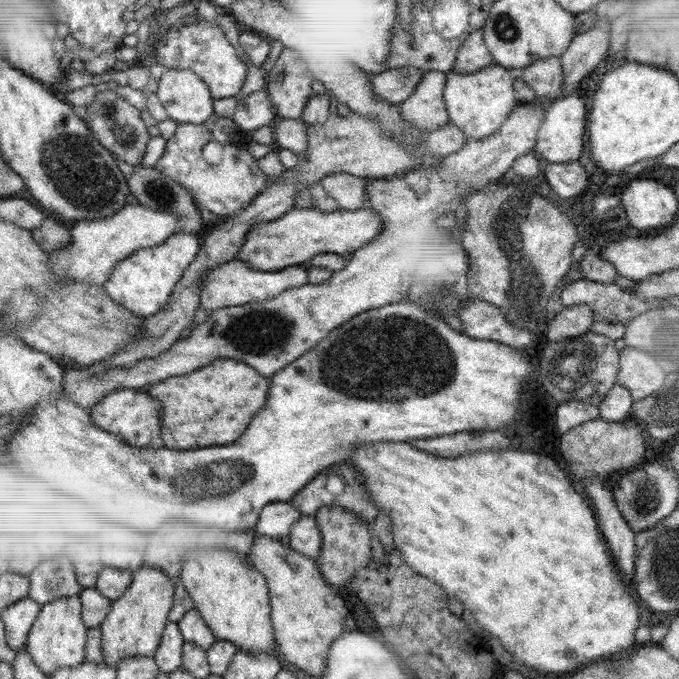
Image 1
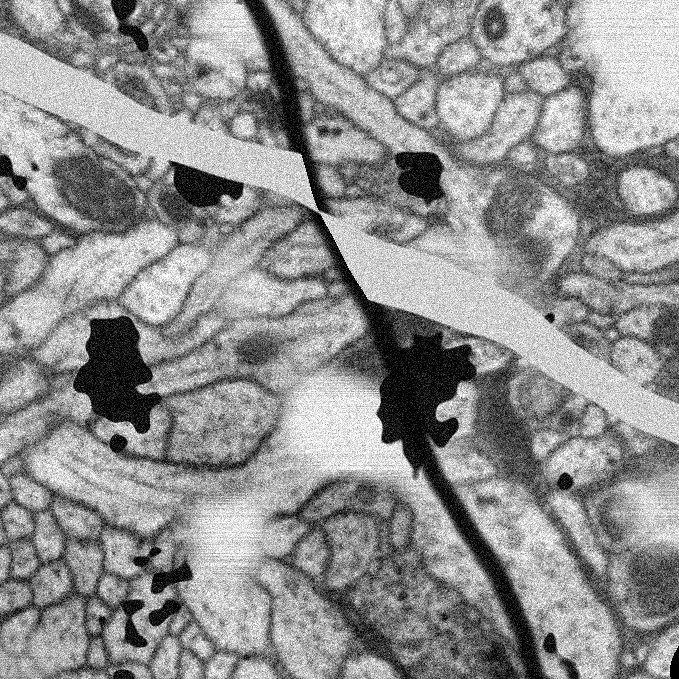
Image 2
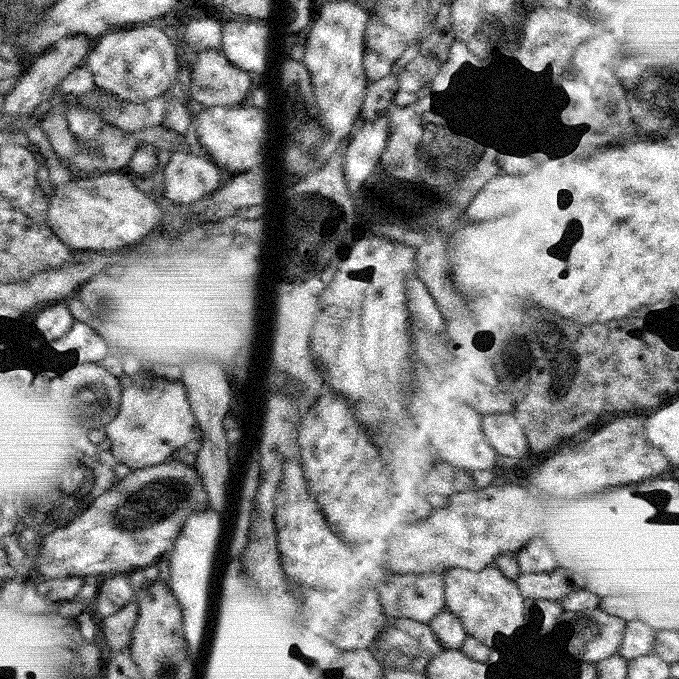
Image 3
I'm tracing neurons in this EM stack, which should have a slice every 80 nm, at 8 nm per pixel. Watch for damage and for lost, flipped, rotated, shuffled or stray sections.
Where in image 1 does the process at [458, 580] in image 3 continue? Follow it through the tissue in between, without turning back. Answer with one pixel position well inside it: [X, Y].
[137, 624]

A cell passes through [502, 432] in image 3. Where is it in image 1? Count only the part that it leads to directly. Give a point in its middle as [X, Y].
[305, 535]

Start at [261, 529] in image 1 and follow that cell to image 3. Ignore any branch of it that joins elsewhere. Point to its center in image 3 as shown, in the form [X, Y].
[458, 441]

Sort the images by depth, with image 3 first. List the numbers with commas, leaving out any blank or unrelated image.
3, 2, 1

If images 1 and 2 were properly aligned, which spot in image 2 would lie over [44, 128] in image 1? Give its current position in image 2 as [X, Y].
[45, 142]

